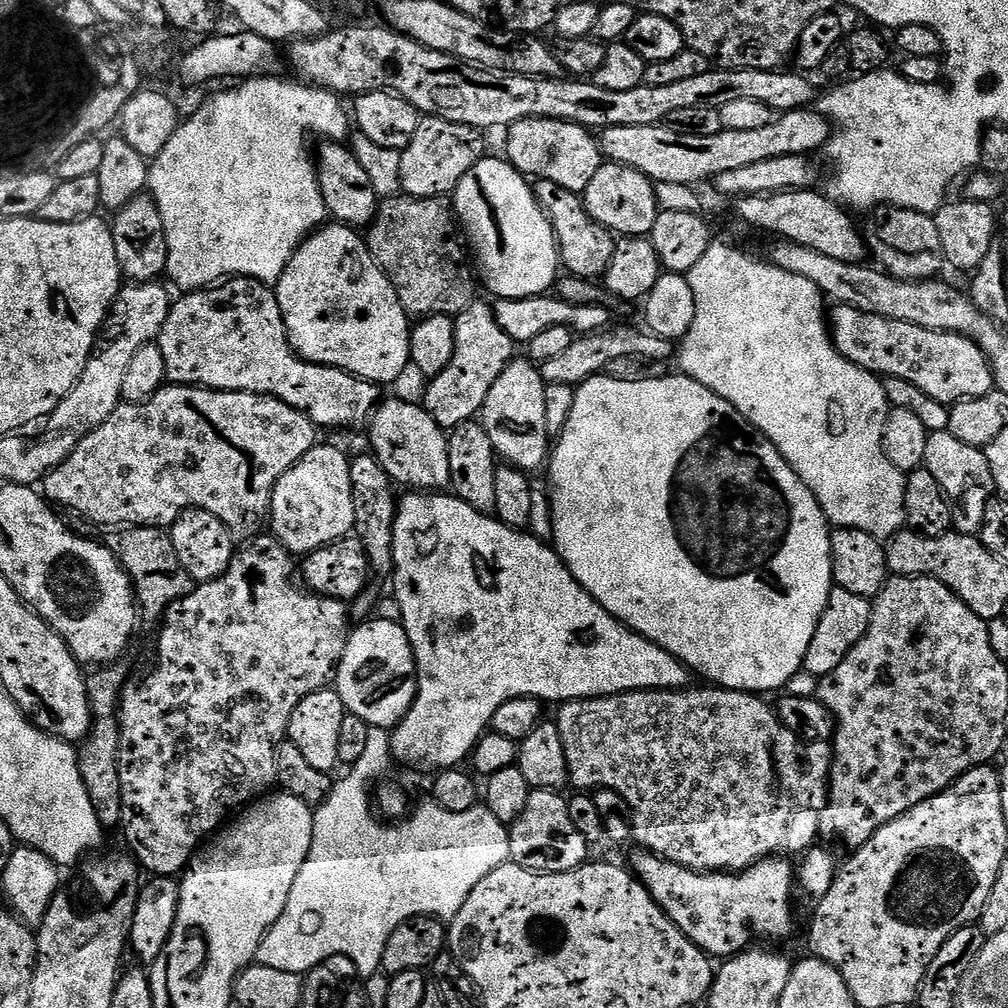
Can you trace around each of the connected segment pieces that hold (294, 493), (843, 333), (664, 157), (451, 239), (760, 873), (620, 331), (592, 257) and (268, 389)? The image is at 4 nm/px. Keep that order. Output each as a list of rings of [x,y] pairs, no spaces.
[[[317,443],[299,460],[274,486],[272,506],[270,509],[270,532],[277,542],[291,552],[293,557],[303,558],[320,548],[330,546],[334,542],[353,535],[356,523],[354,522],[354,494],[350,486],[350,466],[352,460],[340,448],[332,444]]]
[[[837,304],[830,312],[830,335],[836,349],[850,362],[865,368],[867,372],[875,372],[881,378],[906,378],[906,382],[914,382],[918,390],[930,394],[934,402],[951,406],[960,400],[982,398],[987,392],[993,391],[992,365],[985,358],[984,351],[974,341],[956,332],[931,332],[910,322],[894,322],[890,318],[878,318],[878,314],[854,310],[854,306]]]
[[[798,108],[794,112],[779,113],[770,122],[770,126],[762,126],[759,130],[724,130],[718,134],[710,135],[706,138],[693,138],[691,134],[674,134],[674,130],[651,124],[650,126],[614,126],[613,128],[605,128],[599,133],[600,150],[605,161],[621,164],[622,166],[630,166],[634,170],[638,170],[642,174],[646,174],[657,185],[663,184],[700,184],[703,180],[708,182],[715,181],[718,174],[726,174],[726,170],[739,170],[742,166],[751,166],[754,162],[766,162],[770,158],[782,158],[783,156],[808,156],[825,147],[828,140],[833,134],[834,128],[827,116],[824,116],[818,110],[809,110],[808,108]]]
[[[399,194],[387,197],[377,207],[376,218],[366,232],[366,243],[372,252],[372,257],[376,260],[376,265],[384,271],[386,278],[390,278],[398,294],[398,302],[402,302],[402,306],[412,318],[426,316],[454,318],[477,299],[477,281],[474,279],[469,257],[468,260],[464,257],[465,245],[462,240],[462,245],[460,245],[459,239],[461,240],[461,237],[458,235],[458,221],[454,215],[453,205],[447,199],[438,196],[418,198]]]
[[[636,850],[636,853],[632,856],[632,864],[630,863],[631,871],[634,873],[637,880],[643,884],[644,889],[652,895],[654,902],[660,909],[665,912],[669,918],[675,922],[676,925],[682,930],[682,934],[686,934],[686,938],[690,938],[694,941],[702,951],[708,953],[709,957],[717,958],[731,958],[733,956],[739,956],[741,952],[745,951],[753,943],[752,940],[755,936],[769,936],[770,939],[776,940],[779,936],[784,936],[792,928],[792,887],[795,889],[798,884],[798,876],[794,871],[794,864],[791,864],[791,859],[788,858],[769,858],[761,863],[756,864],[754,867],[750,867],[745,872],[695,872],[690,870],[686,866],[681,864],[675,864],[669,860],[663,860],[660,856],[657,856],[655,852],[649,852],[647,850]]]
[[[609,326],[598,332],[577,335],[570,347],[563,354],[543,361],[539,365],[540,377],[545,385],[557,384],[558,386],[579,386],[585,384],[592,376],[599,376],[607,369],[610,362],[617,358],[642,358],[643,360],[671,361],[674,356],[673,341],[656,336],[649,330],[639,332],[636,328],[615,328]]]
[[[549,180],[539,181],[534,191],[556,235],[563,271],[567,275],[581,276],[587,280],[603,277],[604,271],[610,266],[610,258],[614,258],[617,237],[590,218],[584,209],[581,193],[566,190],[566,186],[558,186]]]
[[[234,276],[215,286],[184,292],[181,297],[181,300],[177,299],[173,303],[158,337],[162,358],[168,367],[167,379],[173,385],[213,388],[216,392],[253,392],[259,396],[273,396],[276,400],[286,402],[286,406],[306,414],[306,418],[310,418],[310,422],[320,430],[367,425],[372,413],[381,403],[381,385],[341,368],[309,364],[293,352],[276,293],[262,281],[252,280],[248,276]]]

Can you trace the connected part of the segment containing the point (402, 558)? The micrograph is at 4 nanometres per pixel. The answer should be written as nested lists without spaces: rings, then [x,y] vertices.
[[[419,490],[408,494],[399,501],[394,522],[394,581],[396,592],[394,599],[402,610],[402,623],[410,638],[412,653],[416,659],[416,697],[410,710],[391,729],[392,759],[397,765],[405,764],[416,772],[435,774],[454,768],[471,757],[476,743],[481,736],[489,731],[492,719],[498,708],[507,700],[530,696],[541,702],[556,700],[592,700],[595,696],[620,696],[624,692],[649,692],[662,690],[674,692],[689,687],[690,670],[681,660],[674,658],[662,646],[650,642],[646,637],[638,635],[631,628],[615,620],[603,606],[576,581],[574,574],[562,562],[551,543],[545,542],[539,536],[533,536],[531,531],[506,526],[495,515],[474,510],[466,502],[459,500],[454,494],[433,494]]]

